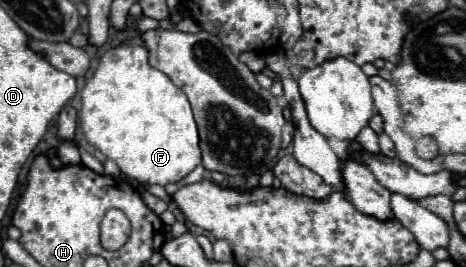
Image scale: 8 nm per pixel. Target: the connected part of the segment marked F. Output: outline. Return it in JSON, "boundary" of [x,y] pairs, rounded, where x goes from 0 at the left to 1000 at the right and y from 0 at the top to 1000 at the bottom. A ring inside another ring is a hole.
{"boundary":[[[255,169],[227,191],[215,251],[180,318],[172,371],[176,408],[165,431],[163,532],[178,554],[182,532],[189,532],[202,551],[202,577],[219,610],[227,588],[240,596],[270,663],[339,693],[382,685],[433,610],[425,476],[403,363],[348,266],[330,258],[318,236],[318,184],[309,169]]]}

